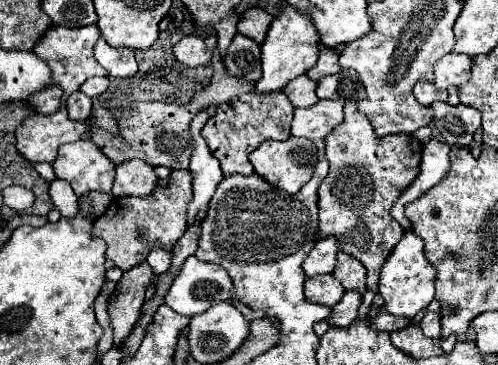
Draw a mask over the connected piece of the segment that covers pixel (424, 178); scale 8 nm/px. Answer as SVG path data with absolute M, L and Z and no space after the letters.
M434 138L424 146L418 178L402 192L398 202L392 206L392 216L404 230L412 230L410 220L404 216L404 206L408 202L414 202L420 194L424 194L428 188L438 184L448 174L448 170L450 170L448 152L450 152L450 146L446 142L440 142Z

